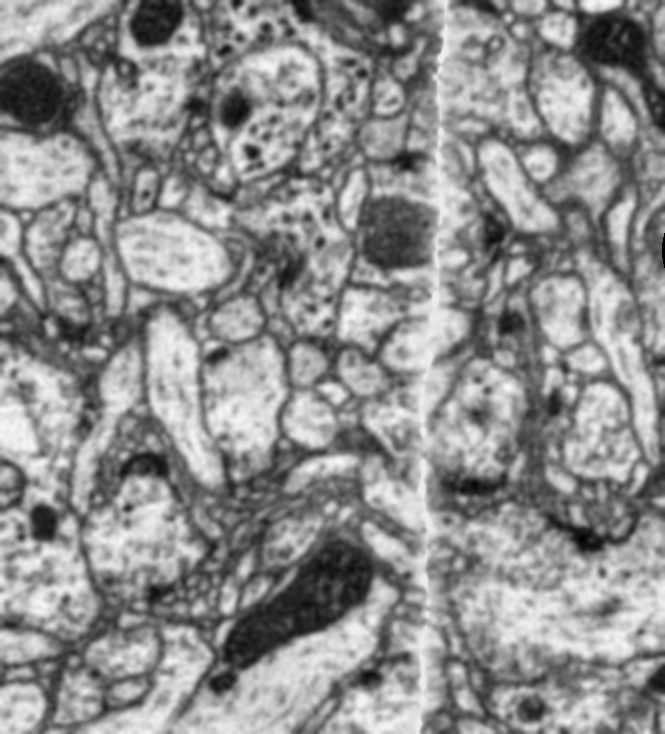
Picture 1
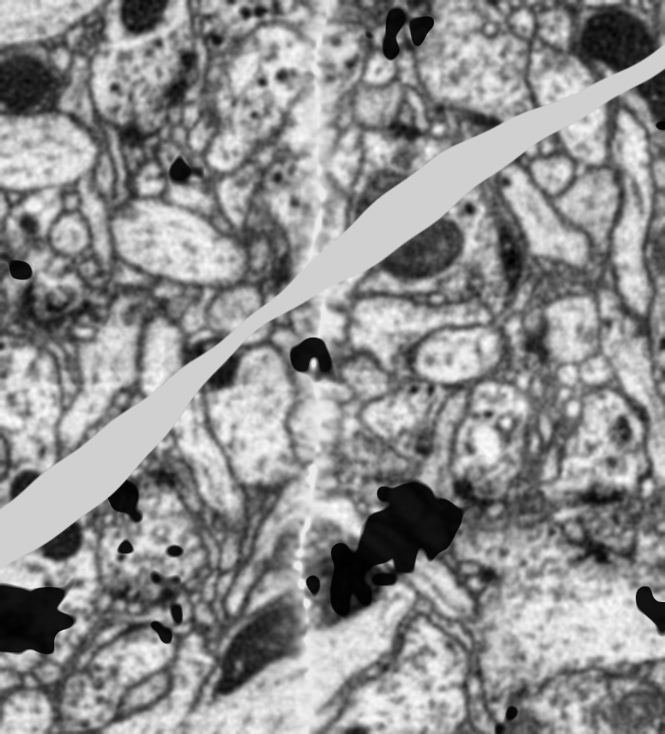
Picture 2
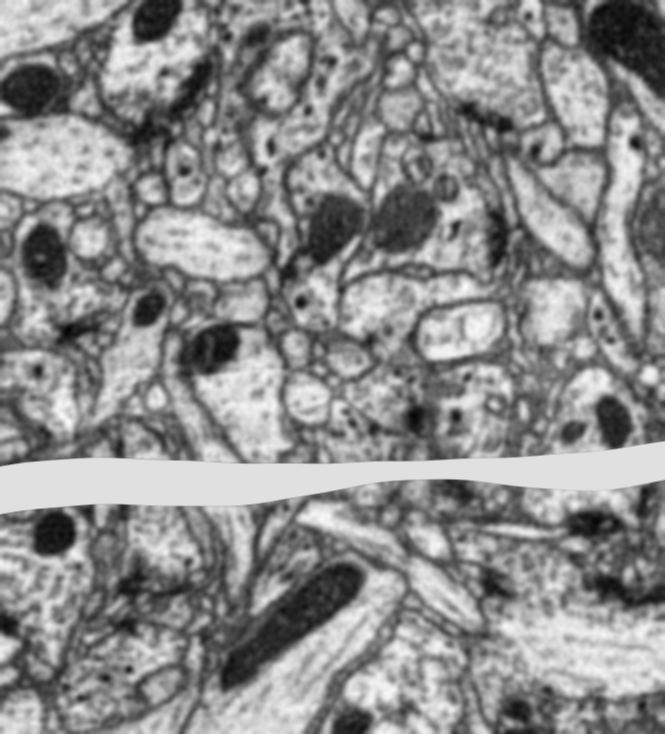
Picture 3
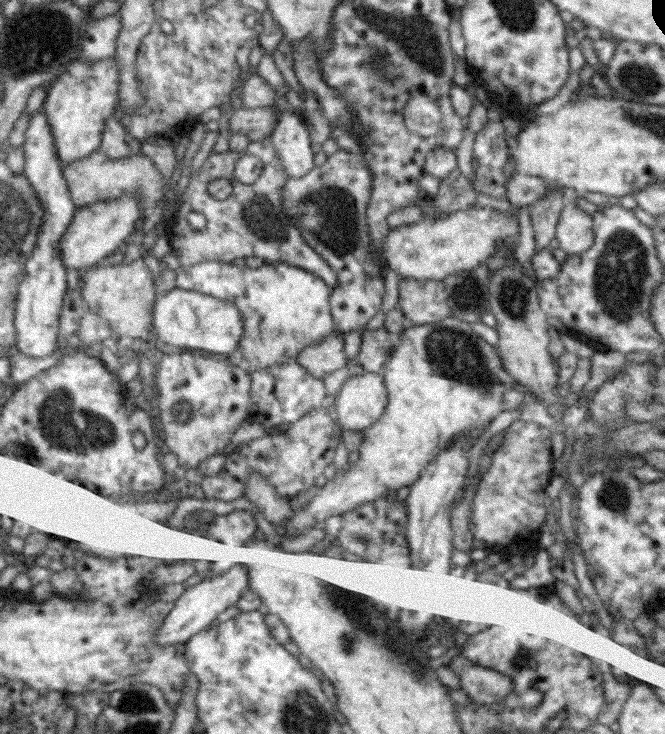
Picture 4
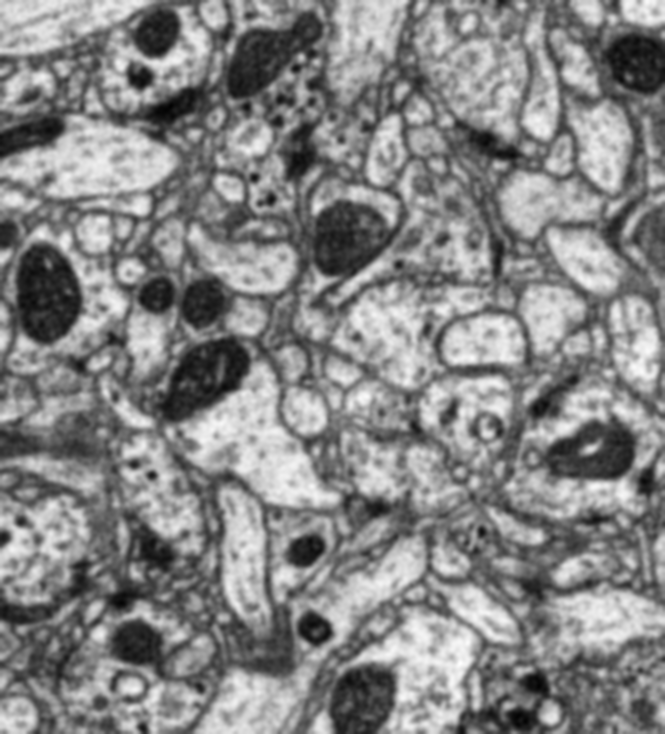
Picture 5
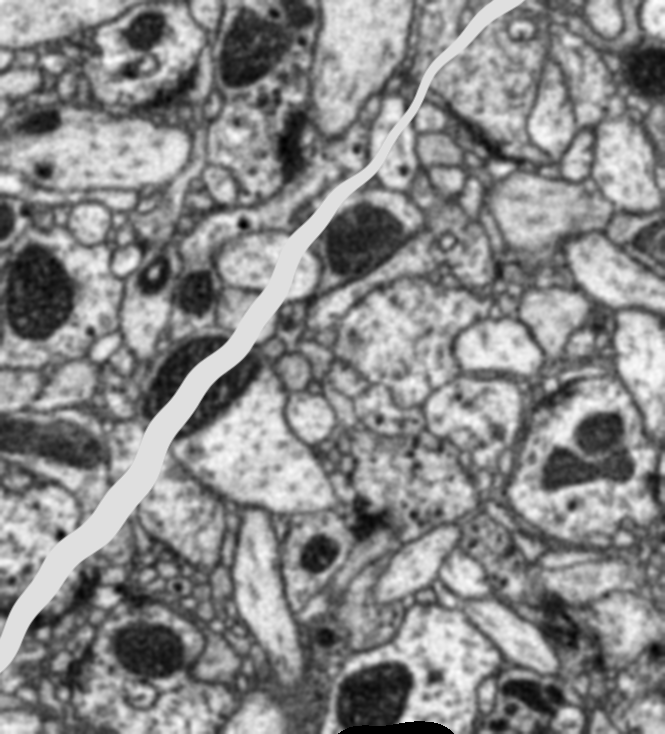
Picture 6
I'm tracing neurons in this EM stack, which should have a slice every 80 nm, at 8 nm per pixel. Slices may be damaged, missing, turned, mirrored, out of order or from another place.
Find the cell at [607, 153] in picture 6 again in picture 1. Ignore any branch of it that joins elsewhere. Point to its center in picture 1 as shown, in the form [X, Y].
[564, 89]

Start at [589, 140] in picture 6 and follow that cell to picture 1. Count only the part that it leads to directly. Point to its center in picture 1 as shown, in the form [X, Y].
[543, 162]

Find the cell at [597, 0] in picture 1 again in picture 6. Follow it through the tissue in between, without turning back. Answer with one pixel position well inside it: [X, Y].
[663, 17]

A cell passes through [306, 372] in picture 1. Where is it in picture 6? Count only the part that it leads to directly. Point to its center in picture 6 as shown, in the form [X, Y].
[296, 371]

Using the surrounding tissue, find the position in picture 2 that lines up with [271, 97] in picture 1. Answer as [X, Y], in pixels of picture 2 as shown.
[254, 73]

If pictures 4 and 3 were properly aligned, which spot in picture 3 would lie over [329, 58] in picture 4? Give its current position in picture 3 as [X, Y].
[339, 50]

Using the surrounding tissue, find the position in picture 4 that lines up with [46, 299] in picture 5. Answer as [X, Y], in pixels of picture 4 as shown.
[620, 294]

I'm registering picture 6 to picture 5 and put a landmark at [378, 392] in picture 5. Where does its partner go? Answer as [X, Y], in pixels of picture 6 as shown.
[385, 398]

